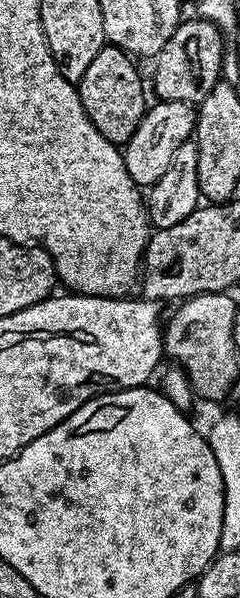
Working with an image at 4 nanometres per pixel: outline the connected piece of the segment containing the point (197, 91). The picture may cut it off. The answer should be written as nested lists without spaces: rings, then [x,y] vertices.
[[[193,16],[193,18],[186,17],[175,28],[175,32],[171,36],[171,40],[167,40],[167,44],[157,55],[155,55],[155,61],[153,66],[153,86],[151,82],[151,90],[157,93],[156,97],[162,102],[187,102],[190,104],[199,104],[207,96],[207,92],[211,92],[211,88],[215,88],[217,82],[222,81],[221,65],[224,62],[224,40],[221,38],[220,30],[216,27],[216,24],[209,22],[207,19],[200,16]]]

